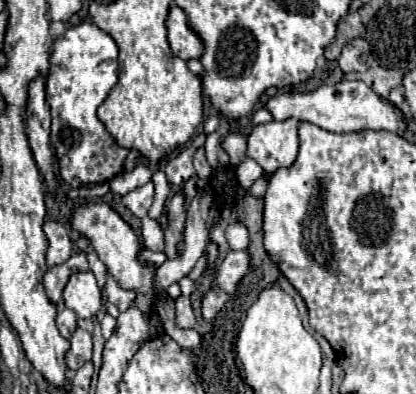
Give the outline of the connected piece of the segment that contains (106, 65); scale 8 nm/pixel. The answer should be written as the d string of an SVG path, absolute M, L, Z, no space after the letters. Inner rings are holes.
M83 21L79 25L69 27L63 35L59 35L53 41L53 51L49 57L51 67L49 67L47 85L45 85L47 103L51 107L51 145L55 149L59 175L73 189L77 189L81 185L109 183L113 177L117 177L123 171L123 163L129 155L129 149L121 147L97 117L97 107L105 101L111 87L117 83L117 75L119 75L117 55L119 55L119 49L117 49L113 37L107 35L105 31L101 31L91 21Z

